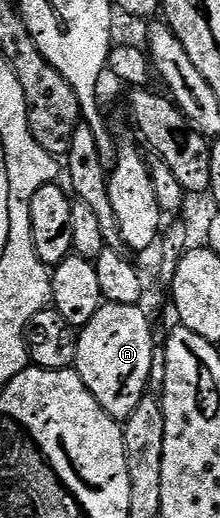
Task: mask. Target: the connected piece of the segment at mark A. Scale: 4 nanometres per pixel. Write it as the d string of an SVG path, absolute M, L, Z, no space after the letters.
M105 301L100 304L98 313L94 313L87 325L78 331L74 370L103 411L117 421L128 419L130 413L138 409L140 402L146 398L147 391L144 390L152 375L152 323L142 308L140 305L118 305Z

